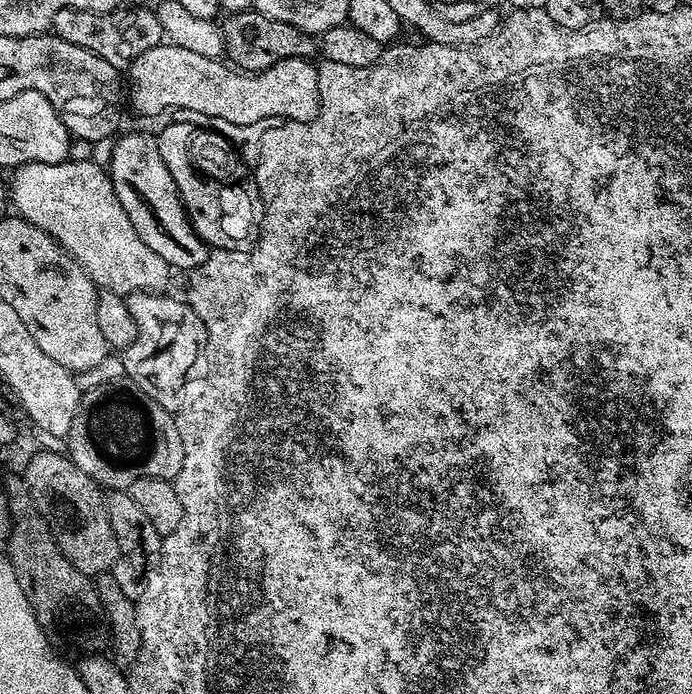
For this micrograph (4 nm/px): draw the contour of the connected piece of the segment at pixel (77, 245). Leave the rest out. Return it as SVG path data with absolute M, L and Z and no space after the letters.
M69 158L61 164L22 164L11 173L10 204L15 215L26 222L46 230L62 247L69 252L86 270L86 274L97 289L106 292L117 292L125 298L134 292L160 292L168 284L170 269L167 262L158 258L142 238L138 238L138 230L126 218L126 210L122 210L122 202L118 202L118 194L114 194L112 177L103 167L95 164L92 158Z

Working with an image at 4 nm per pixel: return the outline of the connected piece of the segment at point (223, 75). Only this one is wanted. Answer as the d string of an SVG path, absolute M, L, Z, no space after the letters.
M161 42L140 54L128 67L128 104L142 116L188 109L214 120L223 118L229 127L252 126L260 120L308 122L318 116L318 66L307 57L276 62L266 71L245 73L218 58L208 58L171 42Z

